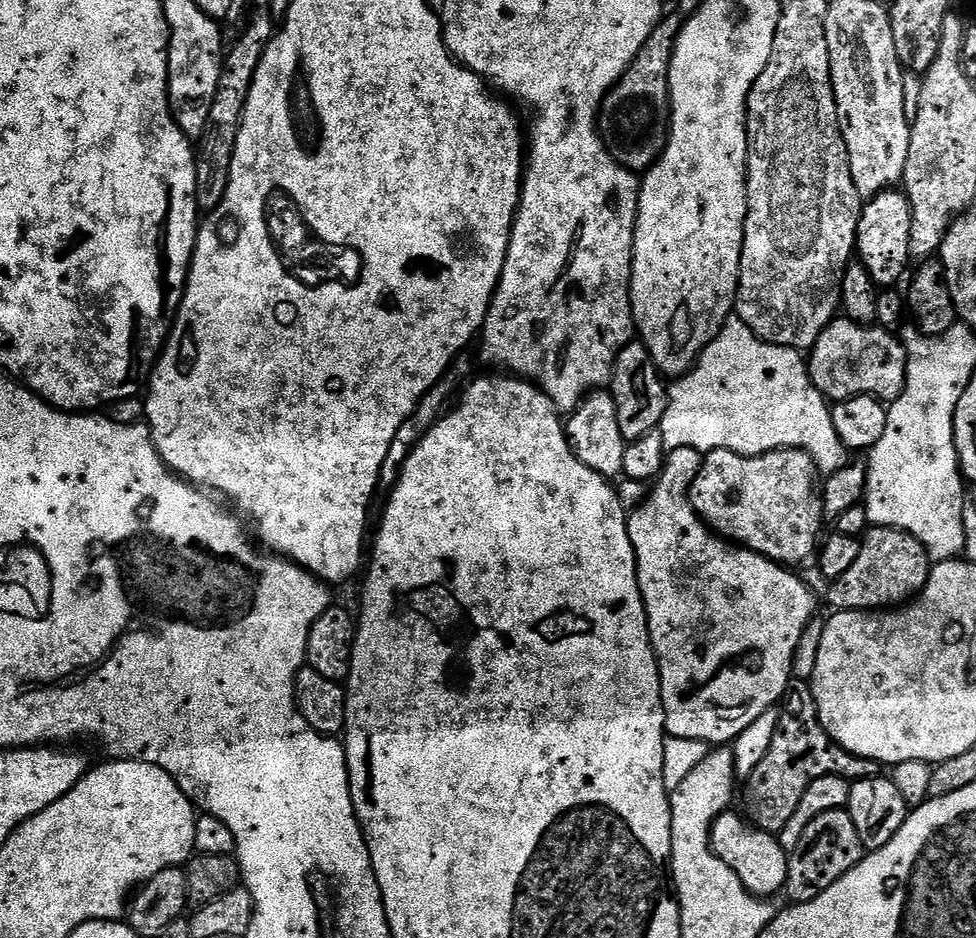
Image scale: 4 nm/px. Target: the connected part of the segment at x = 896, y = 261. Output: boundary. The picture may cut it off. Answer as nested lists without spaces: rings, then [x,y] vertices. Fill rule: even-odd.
[[[900,190],[879,192],[860,209],[855,255],[859,263],[866,265],[870,278],[874,278],[874,282],[881,289],[888,290],[896,286],[900,279],[901,281],[905,279],[909,271],[911,221],[910,202]],[[904,271],[906,271],[905,276]]]

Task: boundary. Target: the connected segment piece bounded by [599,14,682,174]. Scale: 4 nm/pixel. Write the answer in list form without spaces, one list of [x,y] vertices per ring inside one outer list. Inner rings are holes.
[[[665,15],[660,21],[660,25],[646,38],[646,46],[638,50],[634,62],[622,74],[620,81],[608,91],[608,96],[602,105],[600,113],[600,136],[604,139],[604,144],[609,152],[622,167],[628,168],[631,172],[643,174],[659,160],[668,145],[668,122],[672,115],[672,103],[670,102],[670,62],[674,54],[676,39],[680,36],[682,27],[681,17]]]

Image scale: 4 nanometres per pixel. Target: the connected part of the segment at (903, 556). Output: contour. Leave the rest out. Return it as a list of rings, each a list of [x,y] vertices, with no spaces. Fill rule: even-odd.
[[[869,527],[860,540],[858,558],[854,561],[854,566],[842,574],[842,578],[831,581],[828,592],[828,600],[833,605],[833,609],[841,612],[867,612],[869,610],[888,610],[893,606],[903,605],[920,595],[920,591],[926,586],[930,571],[930,561],[928,552],[909,532],[903,532],[897,528]]]

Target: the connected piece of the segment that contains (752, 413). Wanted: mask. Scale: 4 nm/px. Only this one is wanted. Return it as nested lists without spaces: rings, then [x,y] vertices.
[[[731,316],[691,369],[671,381],[666,414],[662,414],[658,431],[668,450],[693,448],[707,454],[715,448],[725,448],[734,454],[761,456],[779,448],[800,448],[812,455],[817,473],[827,474],[845,464],[846,449],[834,430],[831,411],[820,412],[820,403],[820,392],[814,386],[805,357],[797,349],[766,343],[740,317]]]

